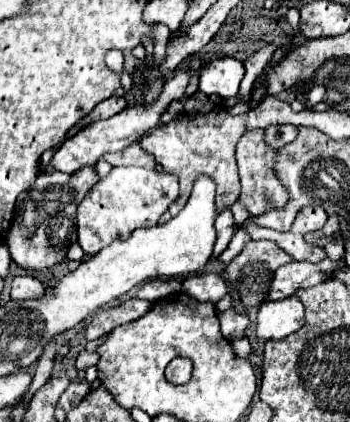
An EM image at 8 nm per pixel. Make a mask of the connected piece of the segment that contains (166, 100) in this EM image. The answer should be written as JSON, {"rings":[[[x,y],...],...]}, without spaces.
{"rings":[[[178,73],[176,77],[172,77],[166,85],[164,85],[164,91],[162,95],[158,97],[158,101],[150,107],[126,107],[124,111],[116,113],[114,117],[110,119],[104,119],[104,121],[94,121],[94,123],[88,123],[86,127],[82,127],[74,137],[70,137],[50,159],[50,165],[56,169],[56,171],[62,171],[62,173],[74,173],[86,165],[94,165],[104,153],[114,153],[114,151],[122,151],[124,147],[132,145],[134,141],[138,141],[142,135],[146,135],[150,129],[154,129],[158,123],[160,123],[160,115],[164,113],[164,109],[170,105],[170,101],[174,99],[180,99],[186,91],[186,85],[188,85],[188,73]]]}

